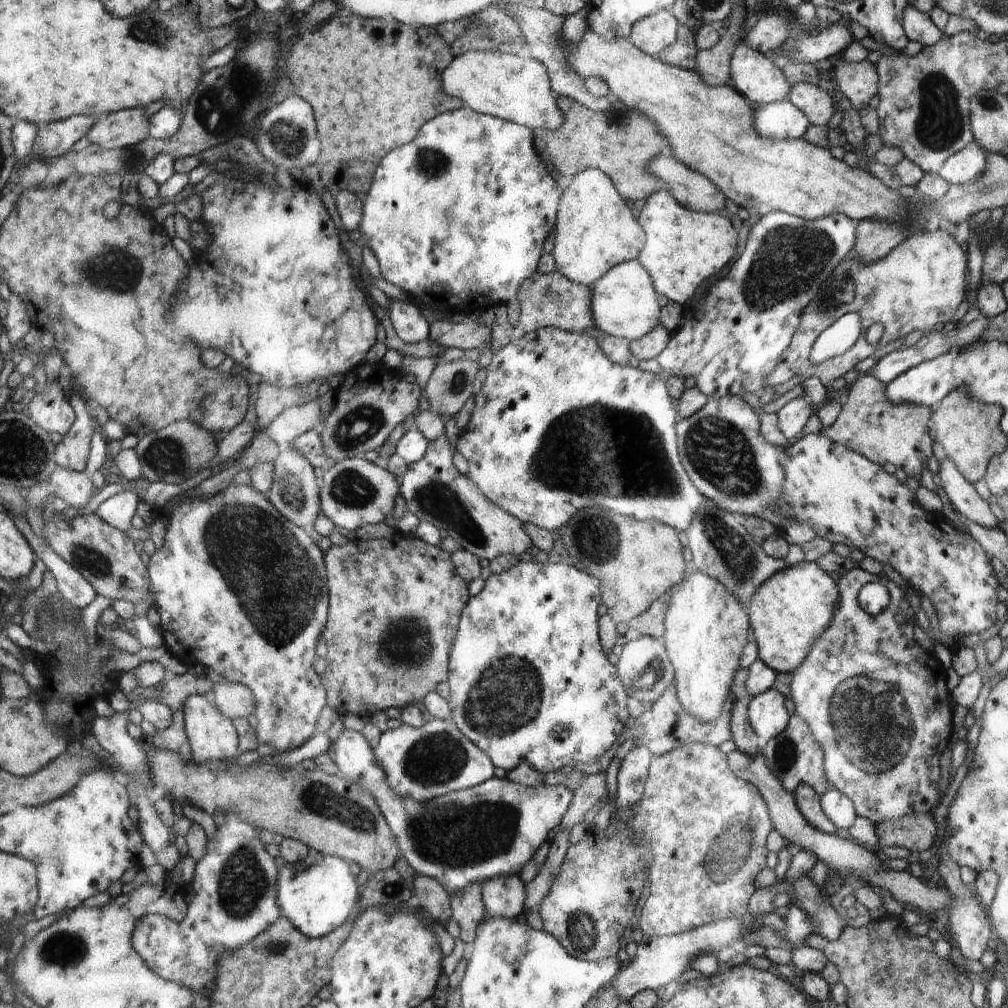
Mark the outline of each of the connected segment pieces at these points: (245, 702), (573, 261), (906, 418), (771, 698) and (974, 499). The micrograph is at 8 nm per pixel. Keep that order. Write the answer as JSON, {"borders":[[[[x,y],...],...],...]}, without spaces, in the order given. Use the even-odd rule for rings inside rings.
{"borders":[[[[218,683],[211,696],[232,720],[255,714],[255,694],[245,684]]],[[[584,170],[578,178],[572,178],[566,188],[566,198],[562,198],[562,210],[558,210],[554,233],[555,243],[551,253],[556,270],[567,279],[587,287],[592,287],[613,266],[634,260],[645,243],[644,229],[634,220],[612,180],[600,170]]],[[[861,375],[849,385],[848,400],[841,406],[836,422],[820,433],[835,443],[857,451],[872,462],[884,465],[890,462],[902,468],[908,476],[920,475],[924,462],[932,456],[932,438],[928,434],[931,408],[902,403],[895,405],[886,394],[888,386],[874,375]]],[[[775,688],[754,695],[749,704],[749,721],[762,742],[777,737],[789,724],[786,698]]],[[[946,456],[940,466],[941,484],[950,499],[951,506],[962,516],[984,528],[996,527],[997,517],[993,510],[990,510],[984,498],[980,498],[976,488],[961,473],[957,464]]]]}

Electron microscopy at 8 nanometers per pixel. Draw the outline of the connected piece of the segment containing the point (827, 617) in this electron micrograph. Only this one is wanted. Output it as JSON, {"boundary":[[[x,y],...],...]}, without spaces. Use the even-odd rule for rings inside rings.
{"boundary":[[[804,560],[795,566],[787,565],[774,574],[763,583],[747,608],[750,613],[750,626],[753,626],[752,633],[759,650],[759,658],[778,673],[790,672],[792,674],[792,671],[798,670],[808,658],[815,642],[826,633],[834,621],[840,598],[841,590],[838,584],[816,562]]]}

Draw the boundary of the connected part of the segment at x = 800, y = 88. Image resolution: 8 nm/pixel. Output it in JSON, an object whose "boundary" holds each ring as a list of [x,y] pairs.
{"boundary":[[[799,82],[791,85],[787,98],[808,116],[810,125],[827,128],[828,120],[835,113],[832,98],[812,83]]]}

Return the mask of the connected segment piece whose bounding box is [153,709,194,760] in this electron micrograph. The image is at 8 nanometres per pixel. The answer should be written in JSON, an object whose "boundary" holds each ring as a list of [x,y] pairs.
{"boundary":[[[185,709],[175,710],[175,723],[169,729],[157,729],[153,740],[156,747],[181,752],[185,759],[193,758],[193,746],[187,731]]]}

